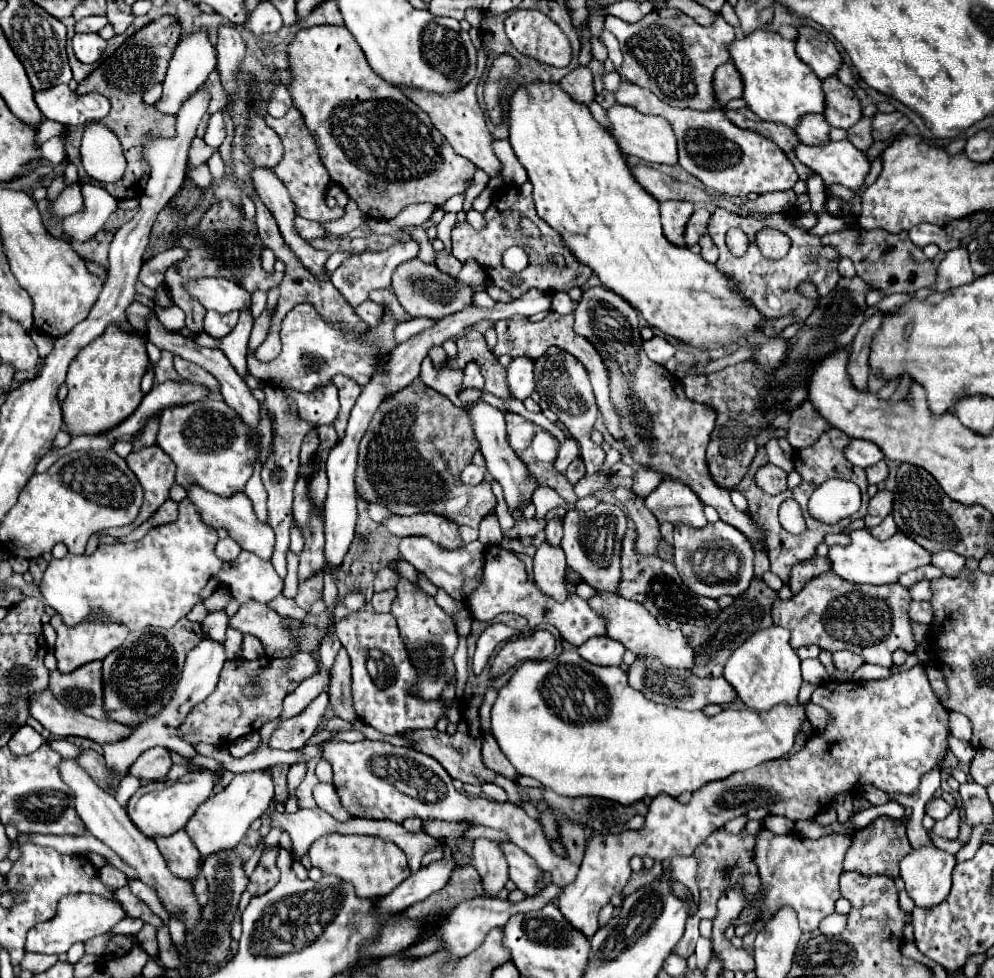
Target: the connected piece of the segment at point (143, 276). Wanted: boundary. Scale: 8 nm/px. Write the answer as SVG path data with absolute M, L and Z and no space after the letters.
M173 247L173 249L167 249L167 251L151 257L149 261L143 263L141 273L139 273L139 281L143 285L155 289L159 283L163 283L167 267L181 261L181 259L185 259L185 257L187 257L187 251L183 247Z

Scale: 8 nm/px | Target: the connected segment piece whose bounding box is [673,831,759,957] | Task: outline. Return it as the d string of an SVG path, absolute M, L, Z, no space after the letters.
M715 831L711 833L711 837L707 837L705 843L701 843L697 849L695 849L695 857L699 861L699 869L697 869L697 885L699 885L699 891L701 891L701 899L699 899L699 909L693 917L687 919L687 929L685 929L685 935L681 937L679 945L673 949L675 953L683 955L683 957L689 957L693 951L695 951L695 943L697 943L697 937L699 937L699 921L701 919L713 919L715 917L715 905L717 905L717 899L721 895L723 889L739 883L743 885L743 891L747 893L747 907L743 909L743 913L739 915L737 921L733 921L733 925L739 925L739 923L747 923L753 919L755 911L751 907L751 901L759 895L759 875L757 875L757 867L753 863L753 847L755 847L755 837L749 837L749 835L729 835L725 831Z

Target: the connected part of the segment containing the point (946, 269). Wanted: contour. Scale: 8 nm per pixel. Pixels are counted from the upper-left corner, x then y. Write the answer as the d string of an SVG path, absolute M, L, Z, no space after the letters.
M957 247L949 251L945 259L939 263L933 291L943 293L943 291L949 291L949 289L973 283L973 281L975 281L975 275L969 265L969 253L965 247Z

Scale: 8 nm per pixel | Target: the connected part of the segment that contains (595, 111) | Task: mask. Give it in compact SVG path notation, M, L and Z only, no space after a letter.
M592 101L588 108L591 111L592 116L594 119L596 119L597 122L599 122L603 127L609 129L611 127L611 123L605 113L605 110L600 106L599 103L596 101Z

